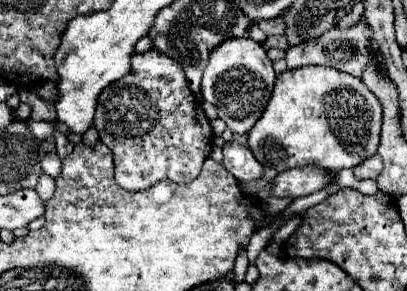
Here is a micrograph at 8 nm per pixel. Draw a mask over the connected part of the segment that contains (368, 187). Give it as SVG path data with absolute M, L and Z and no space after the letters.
M354 180L350 186L362 194L376 194L378 192L376 180Z

